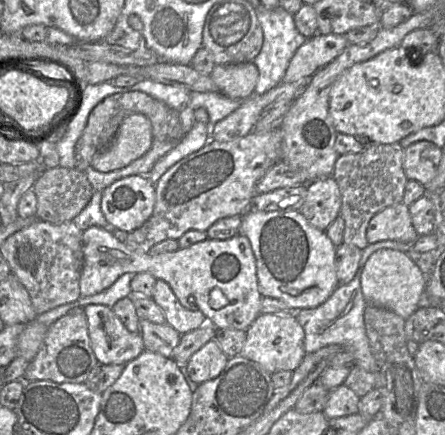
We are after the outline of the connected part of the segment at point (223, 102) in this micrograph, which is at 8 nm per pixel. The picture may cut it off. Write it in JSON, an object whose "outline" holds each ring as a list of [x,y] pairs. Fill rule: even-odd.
{"outline":[[[191,91],[189,105],[194,110],[204,108],[209,115],[209,125],[214,126],[242,104],[242,100],[233,100],[221,92]]]}

